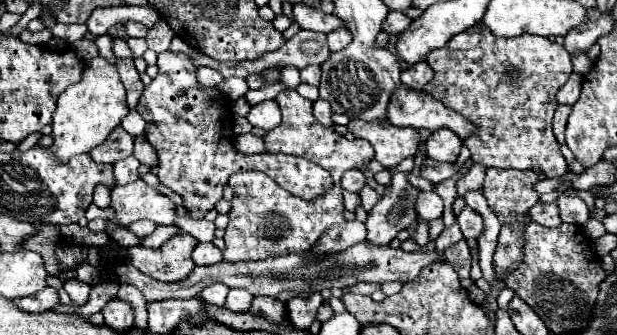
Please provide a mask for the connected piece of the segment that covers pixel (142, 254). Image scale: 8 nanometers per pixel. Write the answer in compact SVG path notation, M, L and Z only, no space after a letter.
M189 233L173 235L159 251L151 253L149 249L131 247L129 249L129 261L145 275L159 279L159 281L181 281L185 279L191 269L195 267L191 259L191 251L195 249L197 239Z

